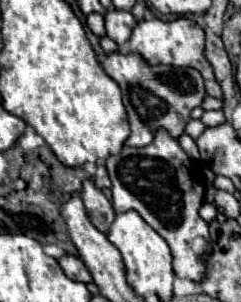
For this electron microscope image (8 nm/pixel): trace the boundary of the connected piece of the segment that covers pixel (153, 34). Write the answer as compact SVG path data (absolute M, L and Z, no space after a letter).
M159 17L141 19L133 27L129 45L131 45L131 51L141 53L149 63L165 63L165 65L175 65L175 67L197 69L205 79L207 93L215 99L223 99L221 85L217 83L213 75L213 65L205 59L205 31L193 19L187 19L187 17L177 17L173 21L161 21Z

